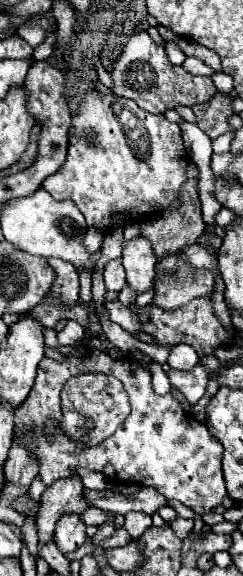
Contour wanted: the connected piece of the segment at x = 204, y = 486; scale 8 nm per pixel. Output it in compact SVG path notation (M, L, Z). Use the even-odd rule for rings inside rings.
M90 349L88 351L88 357L86 359L76 359L76 357L68 357L64 363L56 363L48 357L44 357L40 361L40 367L38 367L38 377L34 381L34 387L28 395L28 399L22 403L22 407L16 409L16 435L24 437L24 443L30 447L32 453L36 453L40 457L40 477L46 485L54 483L56 479L64 479L64 477L72 477L76 467L84 467L84 469L90 469L90 471L100 471L104 473L104 477L110 481L110 483L118 483L118 481L128 481L128 483L136 483L140 487L152 487L156 489L158 493L164 493L164 497L168 499L176 499L180 503L184 503L186 507L190 507L194 513L198 515L204 515L204 513L210 513L216 505L220 505L226 497L226 487L224 487L224 479L222 479L222 445L220 441L216 441L216 437L210 435L208 427L196 419L190 419L180 403L168 393L164 397L156 395L152 385L150 385L150 371L142 365L138 365L136 361L132 359L124 359L124 361L114 361L110 359L106 353L98 351L98 349ZM82 373L104 373L104 375L114 375L116 379L122 381L128 397L130 397L130 405L132 405L132 413L128 415L128 419L116 429L116 433L102 441L100 445L96 447L90 447L90 449L84 449L84 453L76 453L76 443L70 441L66 435L62 435L60 431L56 431L54 435L54 443L48 443L44 433L42 433L42 427L44 427L44 421L46 419L56 419L60 421L62 419L62 409L60 409L60 391L62 391L62 385L66 383L66 379L70 379L72 375L82 375ZM28 425L36 425L36 435L30 435L28 433Z

